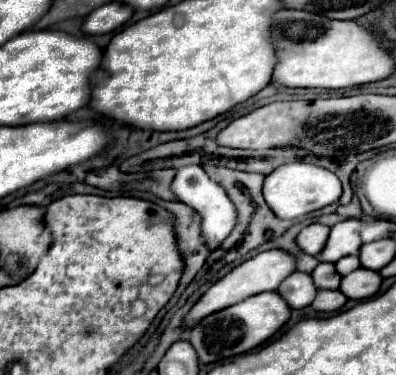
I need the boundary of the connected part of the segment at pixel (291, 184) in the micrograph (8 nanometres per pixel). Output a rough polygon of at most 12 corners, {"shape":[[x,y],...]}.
{"shape":[[284,163],[262,193],[278,219],[296,219],[342,195],[328,169]]}

